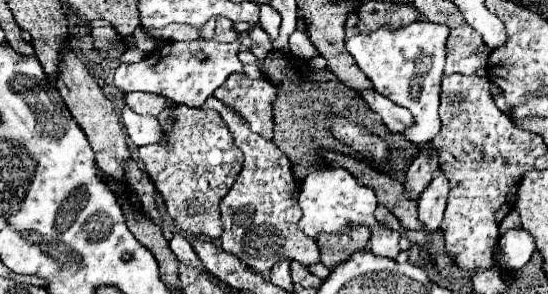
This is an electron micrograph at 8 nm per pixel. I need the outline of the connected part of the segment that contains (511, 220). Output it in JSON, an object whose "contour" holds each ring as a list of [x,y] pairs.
{"contour":[[[513,208],[507,216],[505,216],[505,220],[499,224],[499,234],[503,236],[507,230],[511,230],[511,228],[521,228],[521,222],[519,222],[519,216],[517,216],[517,210]]]}

